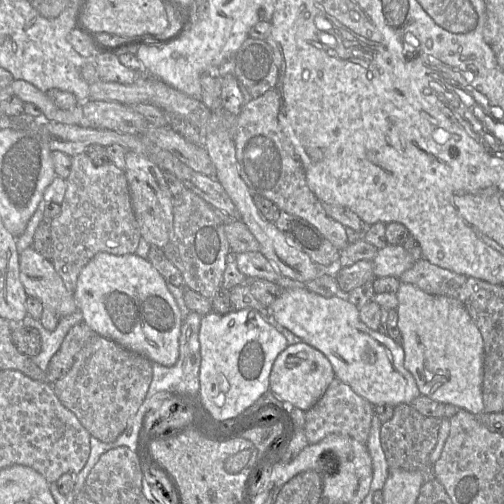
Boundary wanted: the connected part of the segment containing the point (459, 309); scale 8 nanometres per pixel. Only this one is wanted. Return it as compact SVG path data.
M400 283L398 299L398 327L402 335L404 366L413 375L422 395L443 404L452 404L473 415L484 412L482 383L484 378L484 342L481 333L465 306L448 296L431 295L413 284Z

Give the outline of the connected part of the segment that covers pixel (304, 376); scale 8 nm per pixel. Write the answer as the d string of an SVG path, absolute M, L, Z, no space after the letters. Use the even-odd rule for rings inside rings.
M300 342L288 345L277 356L270 373L269 385L270 390L284 405L291 405L306 412L323 396L335 377L328 358L316 348Z

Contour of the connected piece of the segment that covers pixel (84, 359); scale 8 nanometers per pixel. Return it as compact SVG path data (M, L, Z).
M95 335L76 355L69 372L52 384L60 402L101 442L114 442L144 402L152 382L152 362L117 342Z

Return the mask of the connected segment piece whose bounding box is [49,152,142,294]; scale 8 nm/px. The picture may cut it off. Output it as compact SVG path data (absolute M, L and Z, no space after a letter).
M83 152L71 157L71 171L65 181L67 190L61 203L61 212L49 221L49 227L53 240L53 266L63 280L66 289L74 294L82 268L97 253L105 252L119 256L136 254L142 236L132 208L125 171L112 163L97 166Z

